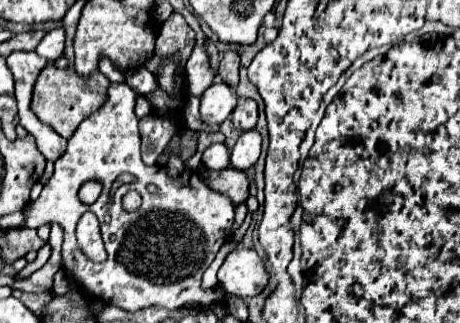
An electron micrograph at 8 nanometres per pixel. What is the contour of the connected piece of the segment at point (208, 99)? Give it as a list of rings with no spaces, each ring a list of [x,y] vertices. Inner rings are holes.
[[[214,81],[200,99],[200,115],[208,125],[220,125],[236,107],[236,91],[222,81]]]

